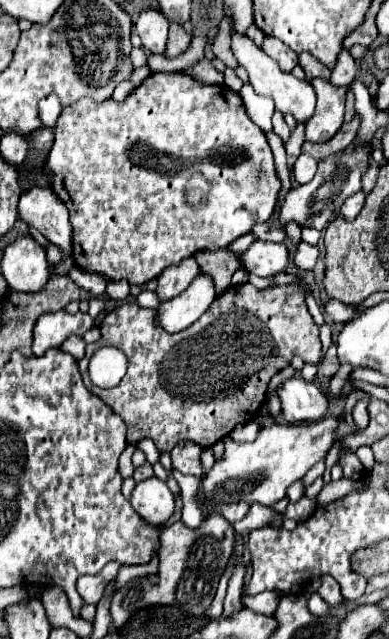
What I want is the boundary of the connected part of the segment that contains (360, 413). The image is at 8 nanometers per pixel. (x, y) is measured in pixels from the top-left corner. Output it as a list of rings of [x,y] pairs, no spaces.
[[[359,400],[355,404],[355,408],[353,408],[353,420],[359,426],[359,432],[363,432],[363,428],[367,428],[367,424],[369,424],[369,410],[367,410],[367,406],[369,406],[369,400]]]

